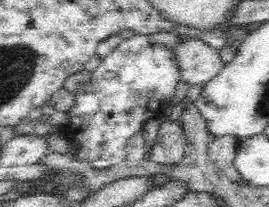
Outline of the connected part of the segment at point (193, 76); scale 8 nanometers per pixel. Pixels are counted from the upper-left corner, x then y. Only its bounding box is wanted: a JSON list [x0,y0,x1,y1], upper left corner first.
[171,37,222,85]

